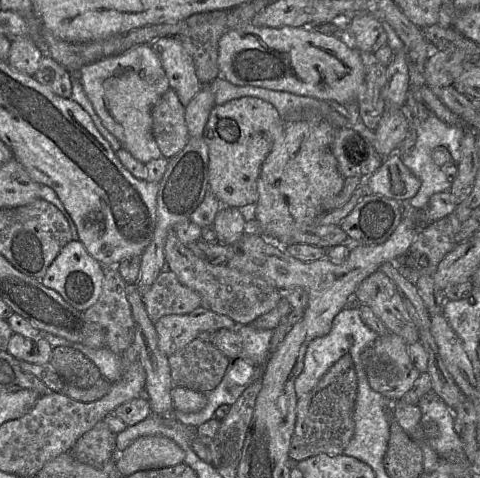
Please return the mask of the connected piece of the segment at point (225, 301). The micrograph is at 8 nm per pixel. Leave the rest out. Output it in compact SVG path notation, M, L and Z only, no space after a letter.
M173 231L166 239L165 259L168 270L172 271L183 285L200 296L200 307L228 316L238 325L251 324L259 316L274 309L284 296L260 277L230 268L226 264L212 264L196 256L179 241Z

